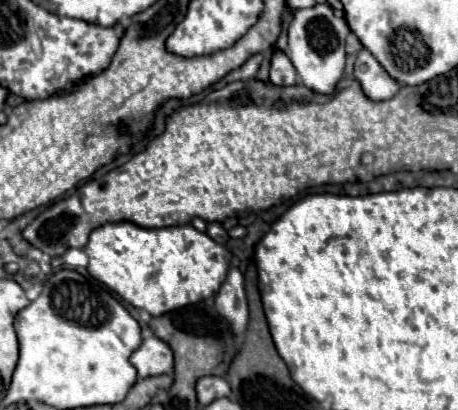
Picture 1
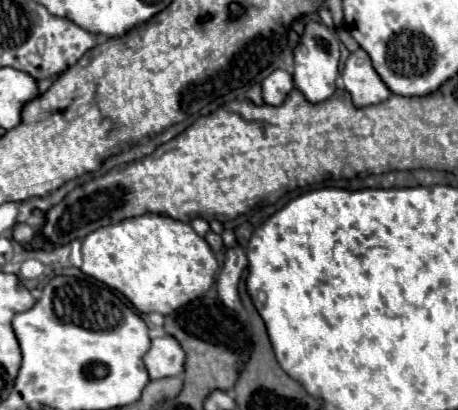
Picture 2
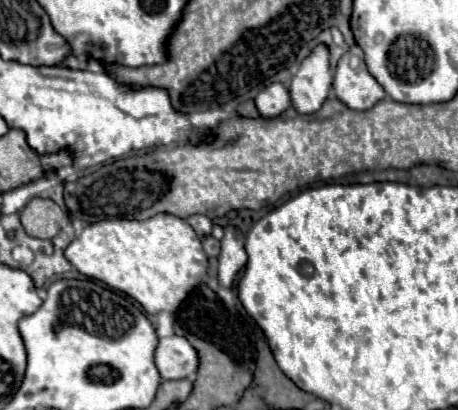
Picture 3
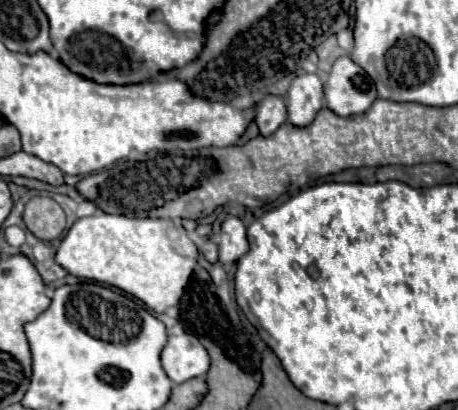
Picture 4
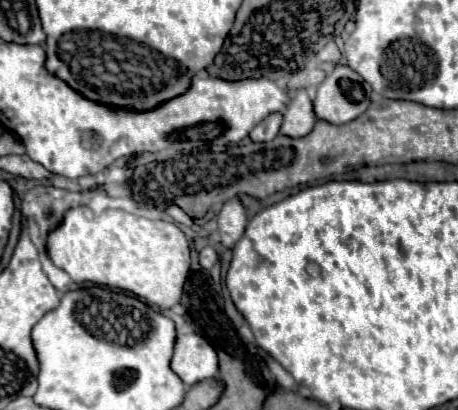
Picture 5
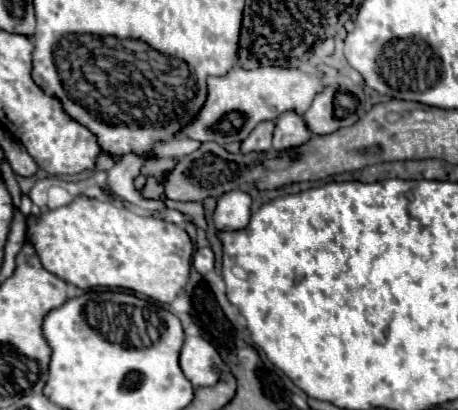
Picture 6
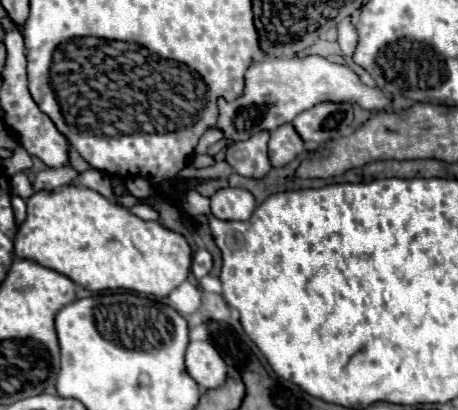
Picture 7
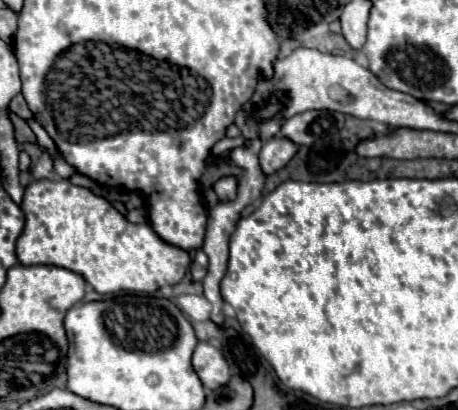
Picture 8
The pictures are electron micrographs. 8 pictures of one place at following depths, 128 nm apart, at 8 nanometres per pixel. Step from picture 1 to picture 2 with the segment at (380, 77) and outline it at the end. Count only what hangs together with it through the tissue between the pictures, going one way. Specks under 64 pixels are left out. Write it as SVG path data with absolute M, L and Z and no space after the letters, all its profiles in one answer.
M362 48L350 54L350 58L346 60L342 78L356 106L378 104L392 94L384 84L384 80L380 80L380 74L374 70L370 56Z

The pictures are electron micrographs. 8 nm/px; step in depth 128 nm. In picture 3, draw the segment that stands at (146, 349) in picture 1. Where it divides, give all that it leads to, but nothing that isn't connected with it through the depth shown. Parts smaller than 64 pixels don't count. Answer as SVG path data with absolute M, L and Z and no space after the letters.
M182 336L160 338L154 360L164 380L190 378L196 374L198 368L198 354Z

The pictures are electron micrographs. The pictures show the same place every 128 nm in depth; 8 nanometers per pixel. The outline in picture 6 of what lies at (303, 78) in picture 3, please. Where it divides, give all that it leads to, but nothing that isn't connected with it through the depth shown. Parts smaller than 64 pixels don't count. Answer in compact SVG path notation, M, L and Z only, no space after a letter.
M284 112L284 116L276 120L276 128L274 128L274 148L276 150L300 146L308 140L310 140L308 126L304 124L304 118L298 112Z

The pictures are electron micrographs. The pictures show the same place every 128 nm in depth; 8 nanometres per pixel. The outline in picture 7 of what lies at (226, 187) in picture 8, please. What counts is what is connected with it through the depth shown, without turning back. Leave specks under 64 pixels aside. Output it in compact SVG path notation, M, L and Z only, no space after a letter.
M222 188L210 198L210 210L218 220L248 220L254 208L254 196L242 188Z

